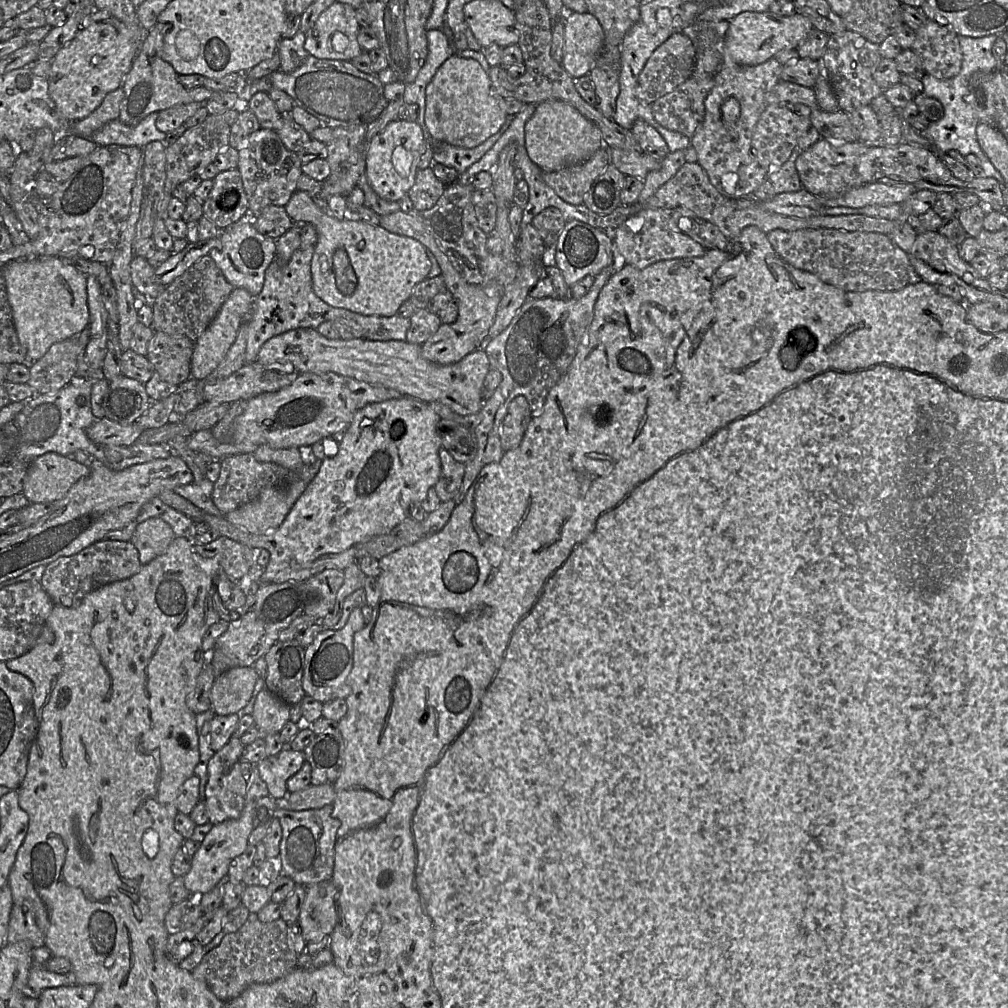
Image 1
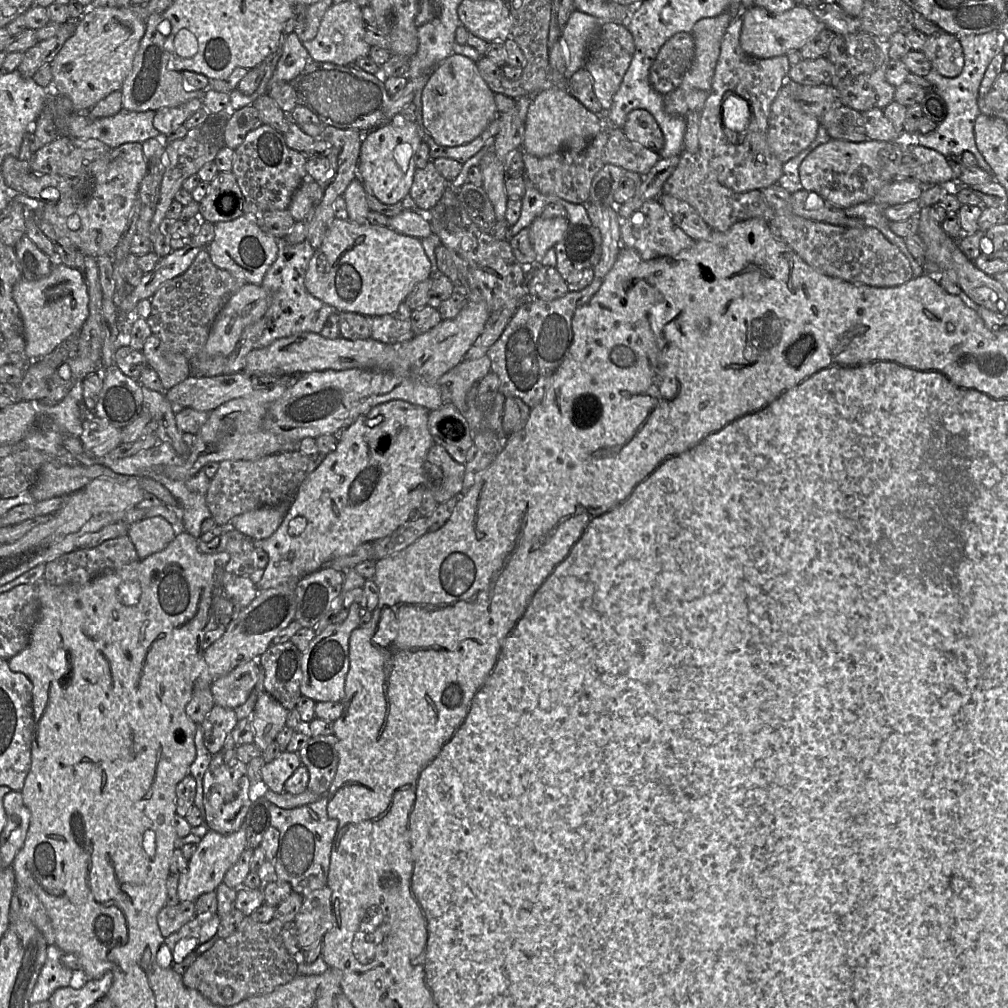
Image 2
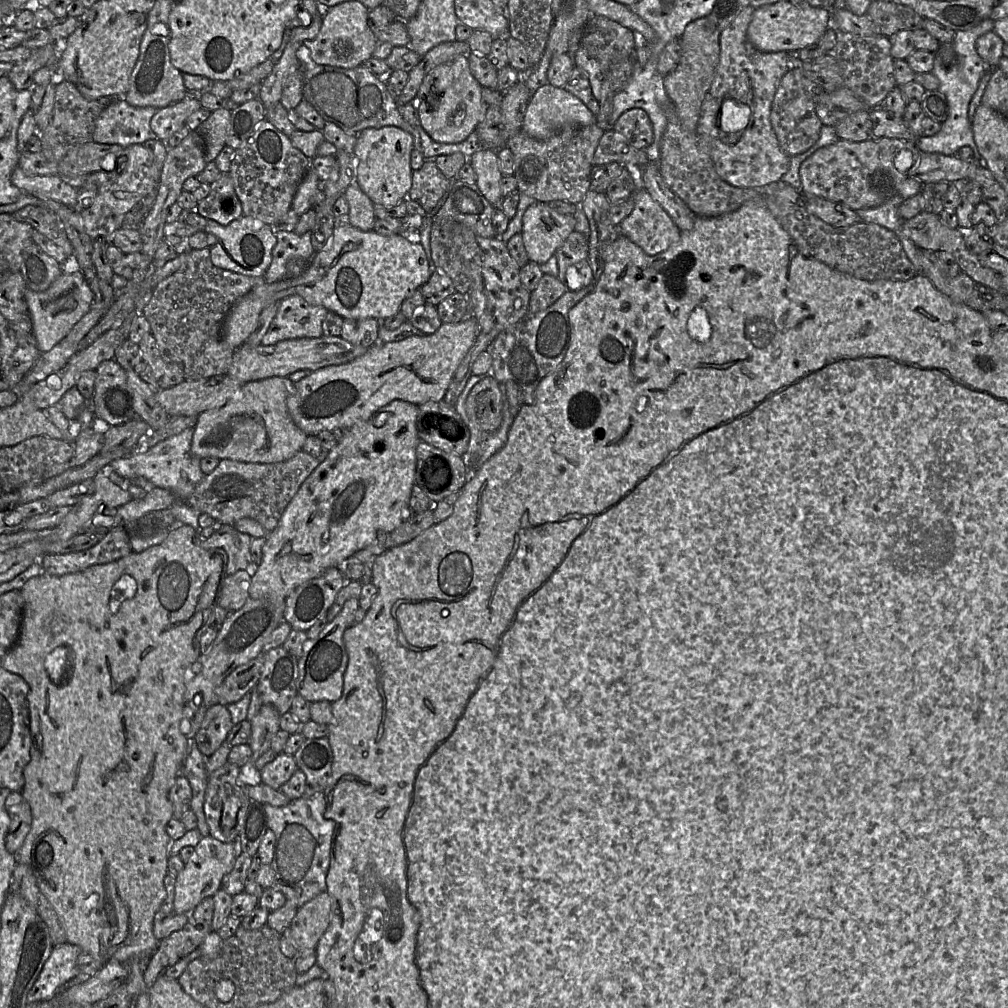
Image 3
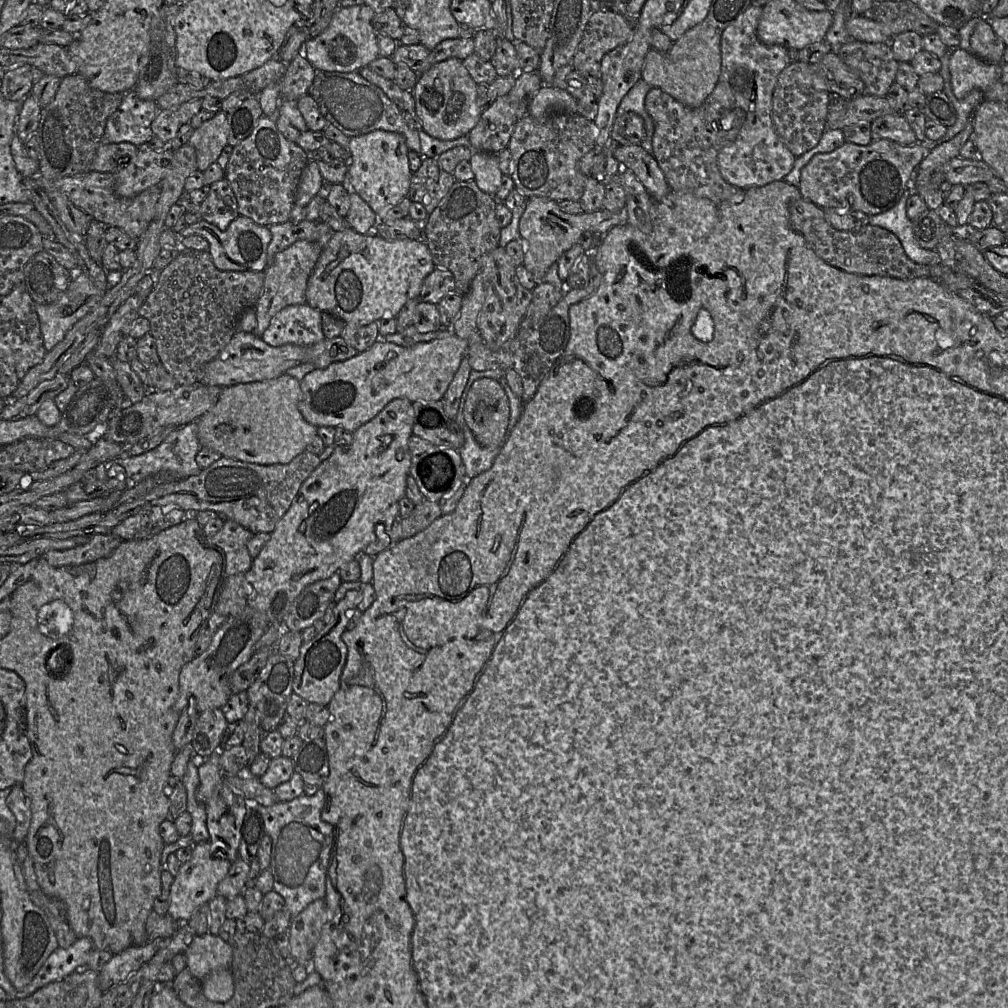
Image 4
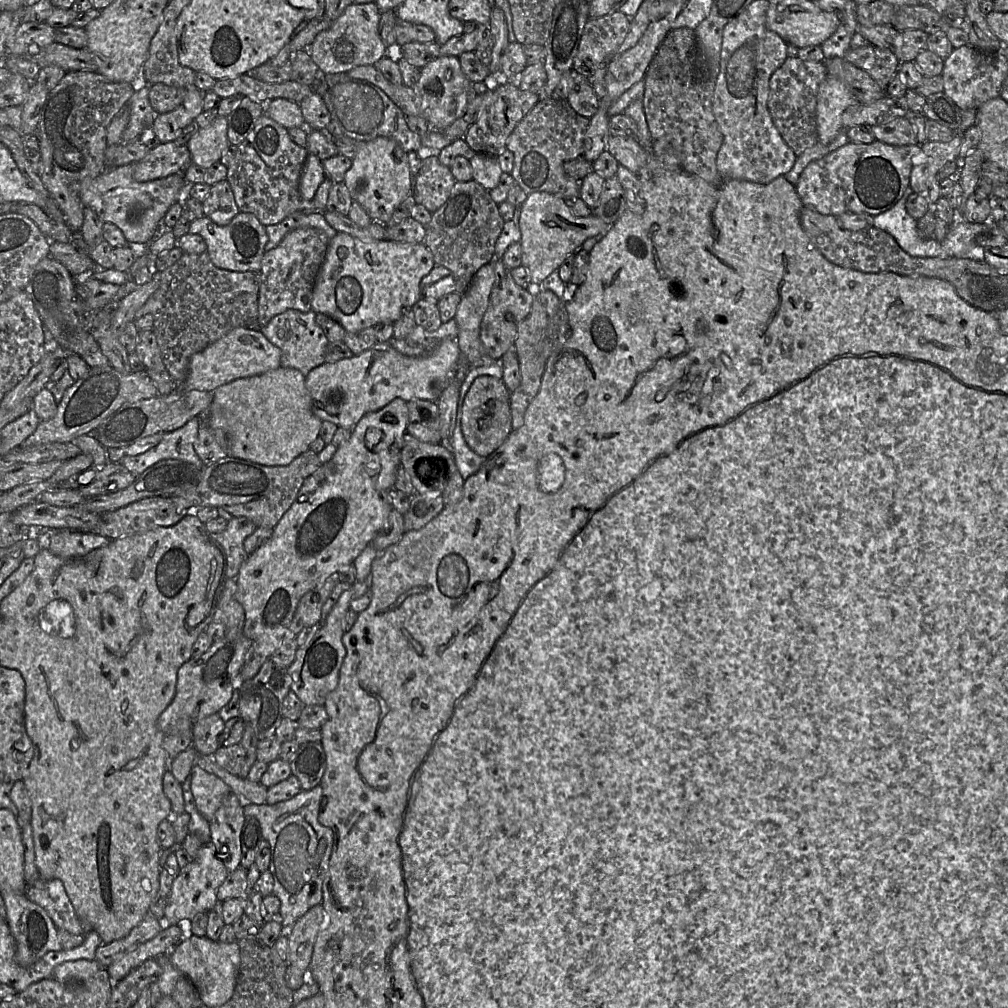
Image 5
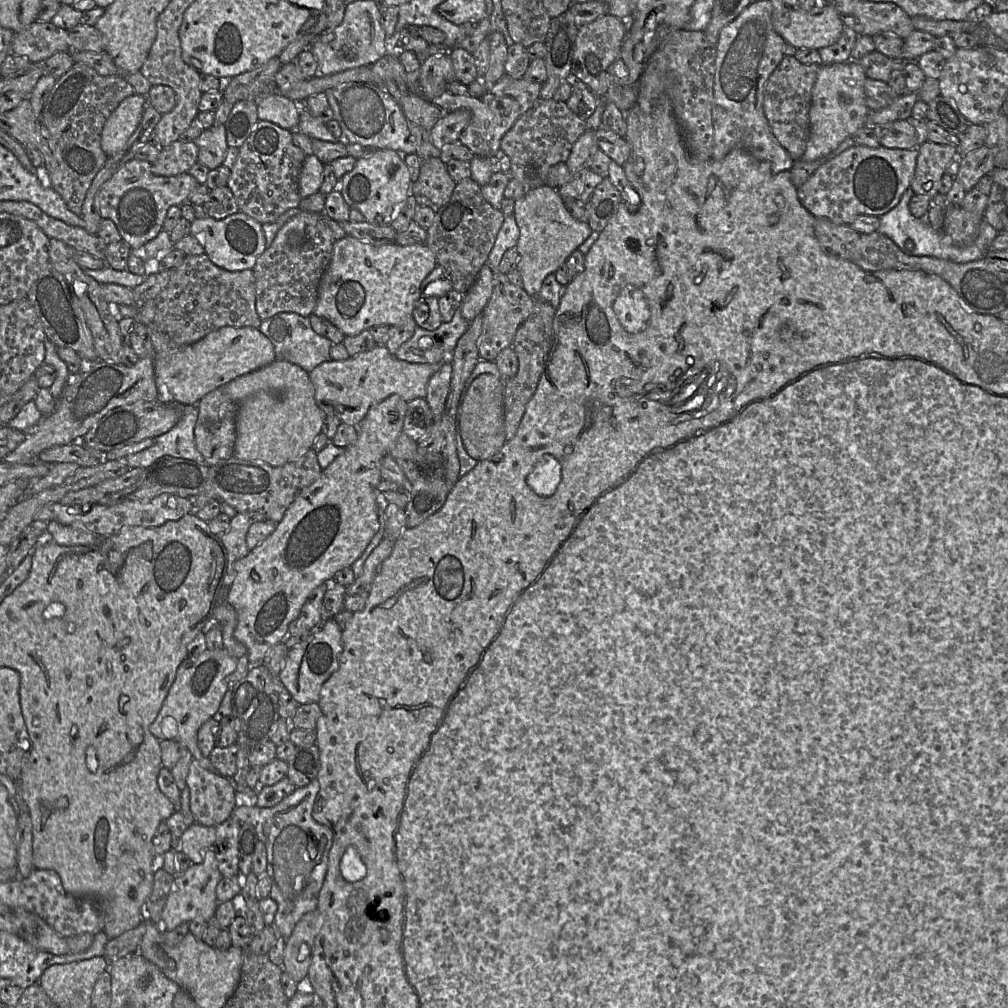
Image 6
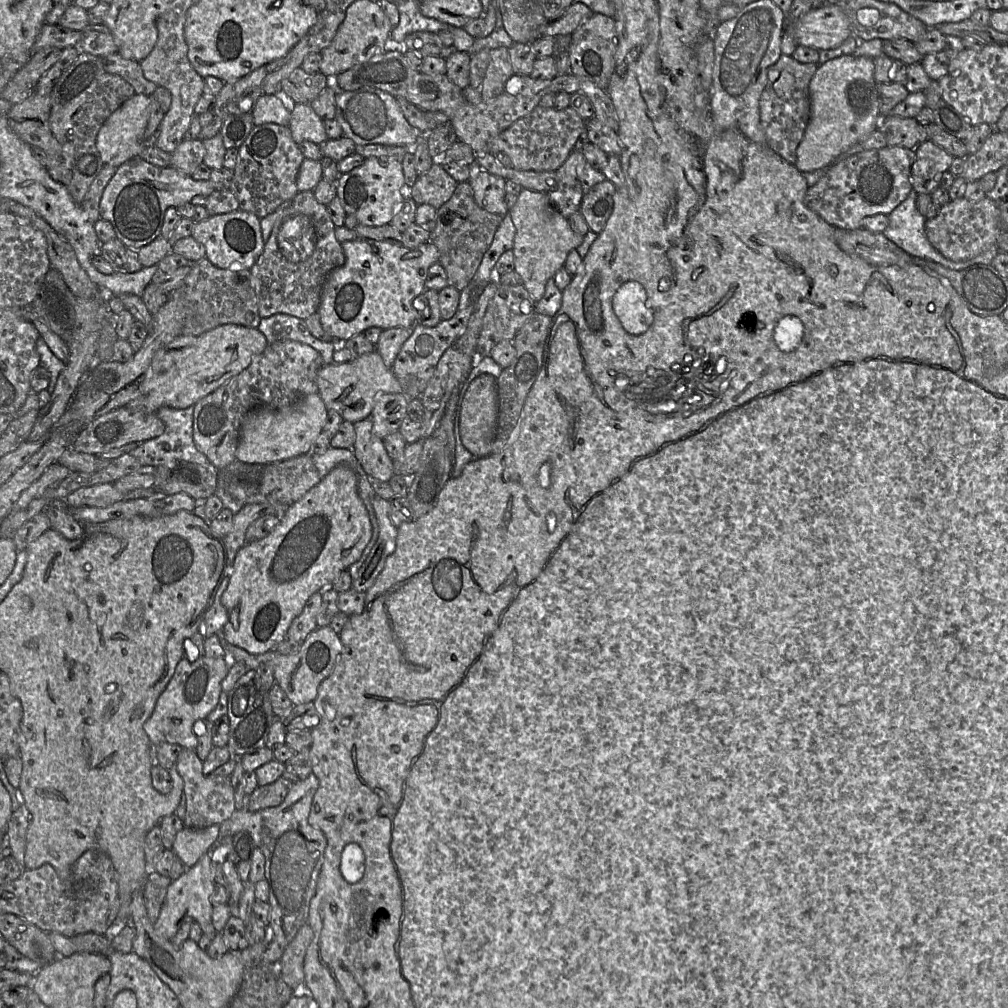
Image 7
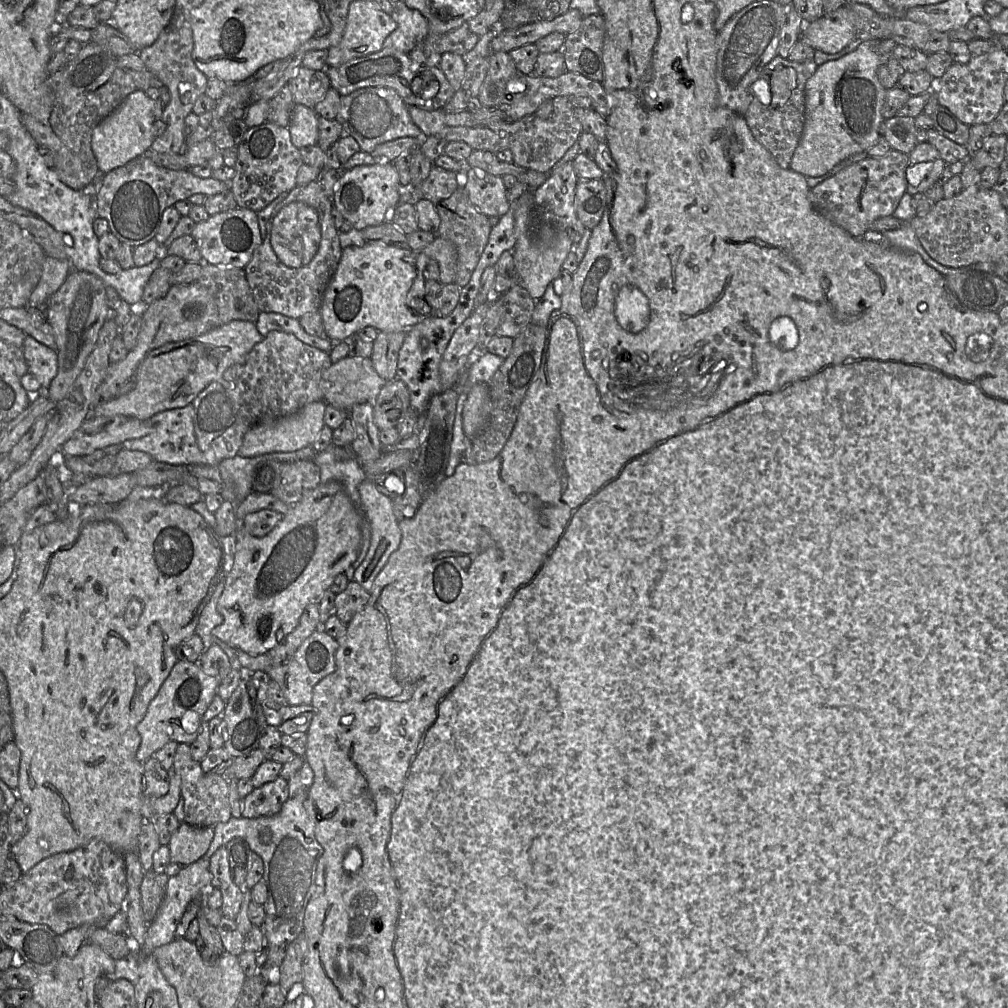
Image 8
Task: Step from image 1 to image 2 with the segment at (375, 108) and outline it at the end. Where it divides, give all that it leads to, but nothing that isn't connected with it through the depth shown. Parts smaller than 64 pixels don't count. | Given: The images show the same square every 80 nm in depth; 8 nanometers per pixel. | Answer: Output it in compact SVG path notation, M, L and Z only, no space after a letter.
M313 60L288 83L296 93L297 104L312 111L324 125L323 129L333 126L369 132L387 123L386 107L391 96L385 88L384 79L364 71L355 63L337 65Z

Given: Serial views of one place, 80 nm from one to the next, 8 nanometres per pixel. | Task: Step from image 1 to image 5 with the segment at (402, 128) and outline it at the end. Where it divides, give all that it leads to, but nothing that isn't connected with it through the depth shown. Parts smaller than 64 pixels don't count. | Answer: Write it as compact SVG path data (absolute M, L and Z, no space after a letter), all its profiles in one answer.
M387 137L356 142L352 166L346 172L343 183L352 199L365 209L372 222L386 224L399 204L411 194L412 174L407 157L399 144Z

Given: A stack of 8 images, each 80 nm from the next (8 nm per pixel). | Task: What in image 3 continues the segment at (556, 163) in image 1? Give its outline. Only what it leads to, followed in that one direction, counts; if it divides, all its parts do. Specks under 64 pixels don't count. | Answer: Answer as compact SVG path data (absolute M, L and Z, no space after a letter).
M547 83L532 95L525 112L522 131L534 139L545 140L566 126L589 126L596 123L596 116L579 98L564 87L555 87Z

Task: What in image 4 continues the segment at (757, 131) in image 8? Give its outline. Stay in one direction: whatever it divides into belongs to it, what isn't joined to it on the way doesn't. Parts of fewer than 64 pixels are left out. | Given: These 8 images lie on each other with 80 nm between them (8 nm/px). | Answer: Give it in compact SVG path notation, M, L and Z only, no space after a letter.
M799 60L789 63L778 75L772 96L772 120L785 146L796 157L814 148L827 129L827 115L832 100L819 63Z

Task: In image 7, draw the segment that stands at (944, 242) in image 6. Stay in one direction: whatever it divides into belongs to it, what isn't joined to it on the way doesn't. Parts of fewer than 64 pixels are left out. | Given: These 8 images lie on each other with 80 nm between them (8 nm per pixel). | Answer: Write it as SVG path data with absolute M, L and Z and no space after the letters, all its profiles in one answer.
M913 189L889 215L888 227L882 232L891 242L912 257L934 261L951 270L964 270L977 264L990 265L999 253L997 246L971 259L954 262L945 258L929 242L925 232L927 218L916 207L918 193Z

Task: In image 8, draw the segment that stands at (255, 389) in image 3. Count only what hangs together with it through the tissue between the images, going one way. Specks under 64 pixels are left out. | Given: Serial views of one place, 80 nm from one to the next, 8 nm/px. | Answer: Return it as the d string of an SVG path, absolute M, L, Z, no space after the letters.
M323 400L311 402L293 415L251 427L243 437L238 455L255 457L274 452L293 452L311 446L325 425L326 405Z

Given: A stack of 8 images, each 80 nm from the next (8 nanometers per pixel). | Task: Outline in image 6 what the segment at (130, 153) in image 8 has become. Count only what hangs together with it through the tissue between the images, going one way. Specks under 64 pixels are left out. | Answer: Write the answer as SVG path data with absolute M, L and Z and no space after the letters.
M133 94L112 112L101 133L101 148L108 157L120 151L134 133L146 104L147 96Z

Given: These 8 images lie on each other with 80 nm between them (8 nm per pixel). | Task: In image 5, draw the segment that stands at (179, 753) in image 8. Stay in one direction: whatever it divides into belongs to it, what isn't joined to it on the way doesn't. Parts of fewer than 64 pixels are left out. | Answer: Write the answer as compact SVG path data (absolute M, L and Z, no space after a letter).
M194 765L191 769L191 791L198 812L211 822L215 812L231 791L230 787L214 774Z

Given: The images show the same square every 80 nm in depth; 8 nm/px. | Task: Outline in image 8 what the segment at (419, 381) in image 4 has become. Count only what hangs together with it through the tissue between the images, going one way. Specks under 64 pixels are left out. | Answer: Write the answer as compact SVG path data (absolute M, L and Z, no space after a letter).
M348 356L332 363L322 378L324 401L348 412L356 404L373 402L387 383L376 372L371 357Z

